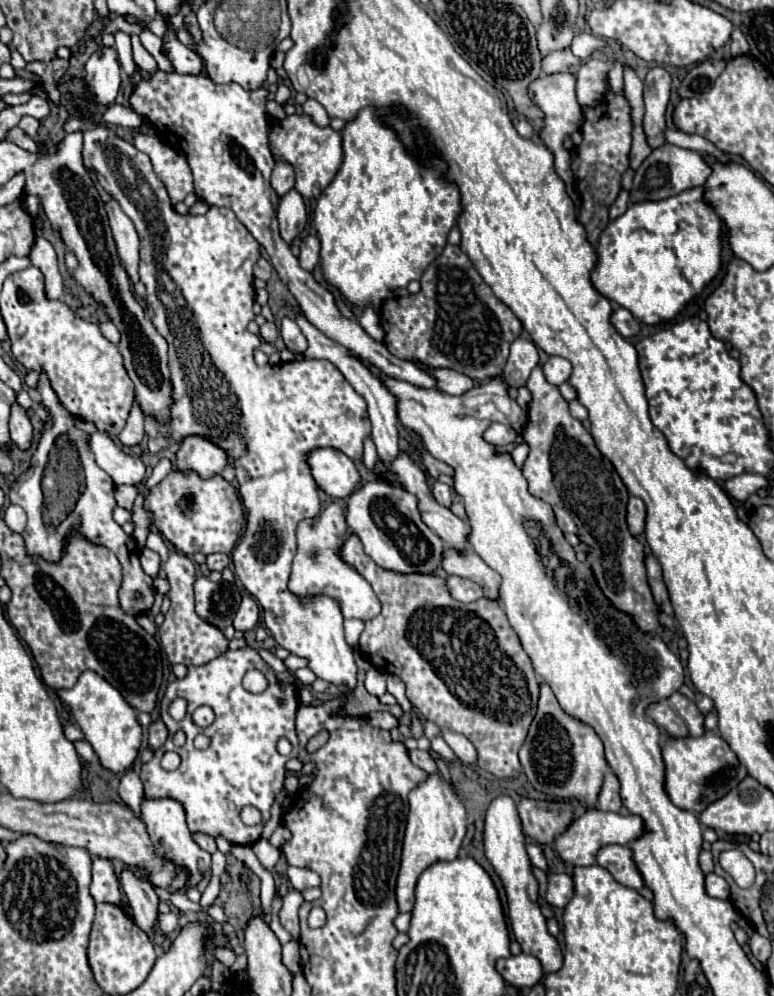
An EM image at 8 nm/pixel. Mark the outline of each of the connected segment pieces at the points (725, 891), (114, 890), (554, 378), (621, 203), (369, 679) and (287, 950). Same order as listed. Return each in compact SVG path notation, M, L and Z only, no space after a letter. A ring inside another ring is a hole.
M714 872L706 874L706 892L714 898L720 898L720 900L728 900L728 896L730 896L728 882L724 878L716 876Z
M92 858L92 886L90 892L96 902L110 902L120 904L122 892L120 892L120 880L114 872L114 866L110 860Z
M550 356L550 358L542 364L542 368L544 368L546 380L548 380L550 384L556 384L556 386L560 386L562 382L566 382L566 380L570 378L570 374L572 374L570 362L568 362L566 358L562 358L562 356Z
M622 190L620 194L618 194L618 198L612 202L612 206L610 206L610 220L614 220L614 218L618 218L622 212L626 212L626 208L628 208L628 200L630 200L630 192L628 190Z
M372 666L366 674L366 690L374 696L382 696L386 692L386 672L378 670L378 666Z
M290 940L288 944L282 946L282 964L284 964L292 974L300 972L299 942Z

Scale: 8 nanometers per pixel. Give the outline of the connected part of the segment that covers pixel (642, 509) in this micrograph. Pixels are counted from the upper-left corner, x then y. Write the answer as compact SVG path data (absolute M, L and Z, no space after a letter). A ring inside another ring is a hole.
M630 496L630 500L628 500L626 522L628 522L628 528L630 528L630 532L634 536L638 536L638 534L644 532L644 526L646 526L646 506L636 496Z

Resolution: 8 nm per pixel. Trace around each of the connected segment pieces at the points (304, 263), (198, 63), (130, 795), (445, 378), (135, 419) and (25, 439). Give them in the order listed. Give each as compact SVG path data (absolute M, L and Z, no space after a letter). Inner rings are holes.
M308 236L302 244L300 244L300 266L308 272L314 270L314 266L320 262L320 242L316 236Z
M170 30L162 38L162 42L164 42L164 50L166 50L168 60L174 64L178 74L200 74L204 70L202 58L198 58L196 52L188 50L184 44L180 44L174 30Z
M126 770L126 774L120 780L120 798L124 800L126 806L130 806L136 816L140 816L140 802L144 798L144 790L142 790L142 780L138 778L138 774L134 770Z
M432 370L430 372L436 380L438 380L438 388L446 394L452 394L452 396L460 396L464 394L466 390L474 388L474 380L472 378L466 378L464 374L460 372L454 372L454 370Z
M134 400L134 406L132 406L130 416L126 420L126 426L124 426L124 430L120 432L118 438L124 446L136 446L144 438L144 412L140 410L136 400Z
M14 402L12 414L10 414L10 438L12 438L12 442L16 442L16 446L20 450L30 448L32 424L30 424L30 418L28 418L26 410L18 402Z

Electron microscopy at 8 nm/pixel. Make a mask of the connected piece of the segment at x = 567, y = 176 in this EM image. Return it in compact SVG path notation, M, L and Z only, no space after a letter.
M570 72L562 74L552 74L552 76L542 76L530 84L530 96L532 100L540 106L544 112L544 128L542 128L542 142L554 152L556 158L556 172L566 184L574 184L574 174L570 170L570 152L564 150L562 140L566 134L580 130L582 126L582 108L576 100L576 78Z

